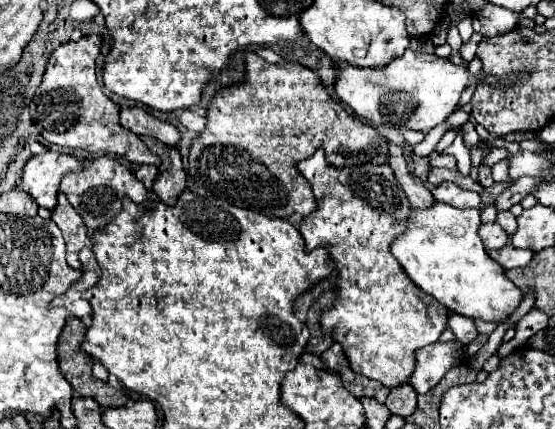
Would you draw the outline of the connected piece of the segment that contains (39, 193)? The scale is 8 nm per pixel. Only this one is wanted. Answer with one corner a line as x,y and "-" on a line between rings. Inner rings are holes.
47,151
27,161
23,169
21,187
37,201
39,207
53,211
57,205
57,193
59,193
61,179
67,173
79,171
81,167
83,165
73,155

